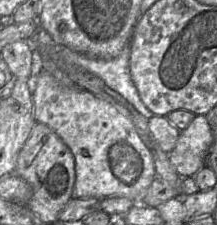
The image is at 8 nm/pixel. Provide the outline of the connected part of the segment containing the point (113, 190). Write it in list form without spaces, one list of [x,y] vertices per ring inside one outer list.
[[[44,71],[34,77],[32,102],[35,121],[51,128],[69,147],[74,156],[73,198],[125,197],[132,200],[135,205],[143,205],[143,198],[155,178],[154,158],[126,111],[87,91],[60,84]]]

